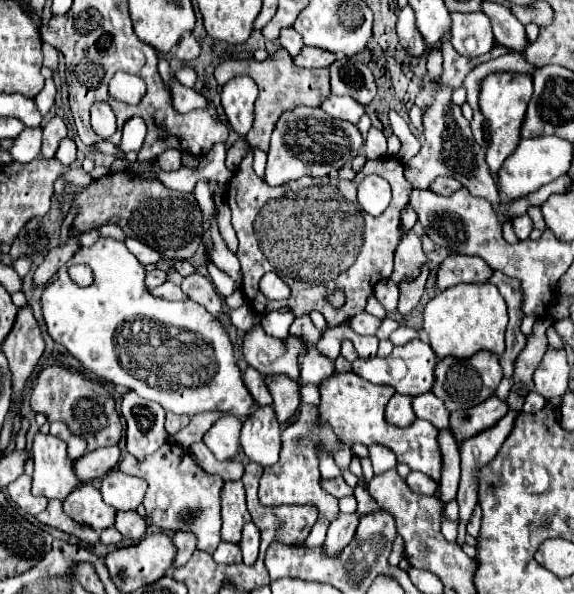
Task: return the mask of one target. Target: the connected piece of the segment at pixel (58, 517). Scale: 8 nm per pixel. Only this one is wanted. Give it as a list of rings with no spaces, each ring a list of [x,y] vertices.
[[[51,499],[49,505],[47,505],[47,509],[43,513],[39,513],[37,519],[43,525],[49,525],[49,527],[55,527],[55,529],[65,531],[69,535],[75,535],[75,537],[79,537],[85,543],[91,543],[91,545],[99,543],[99,535],[91,527],[85,527],[81,523],[75,523],[69,515],[65,515],[63,503],[57,501],[57,499]]]

